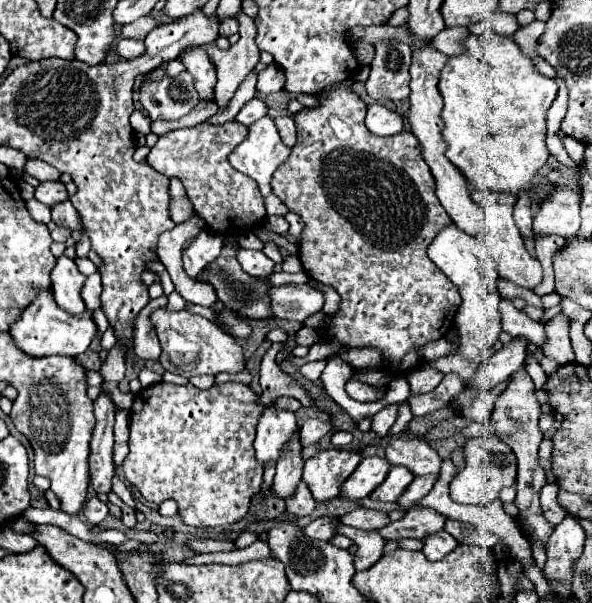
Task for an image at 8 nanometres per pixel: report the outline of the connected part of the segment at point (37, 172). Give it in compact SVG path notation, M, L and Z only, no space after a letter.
M26 160L24 164L24 172L40 182L46 182L46 180L58 180L60 174L56 172L56 168L52 168L50 164L44 164L40 160Z

